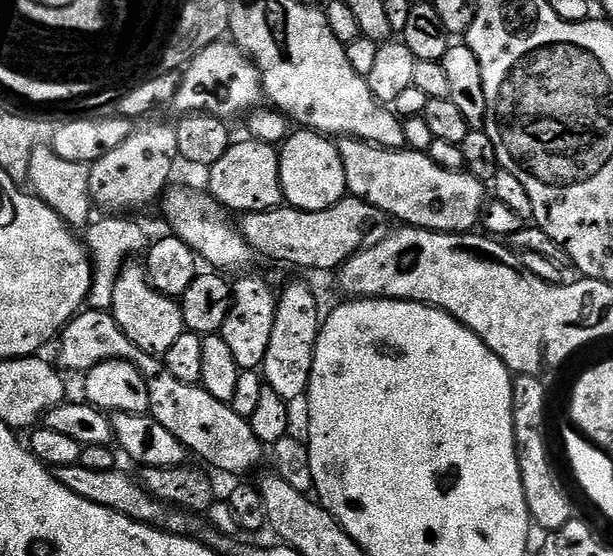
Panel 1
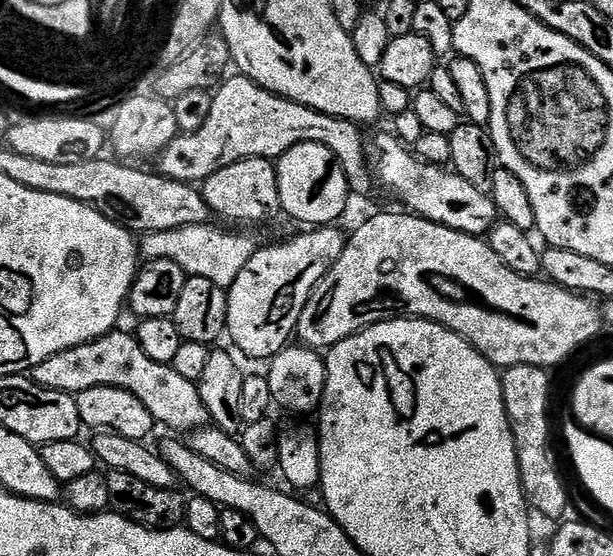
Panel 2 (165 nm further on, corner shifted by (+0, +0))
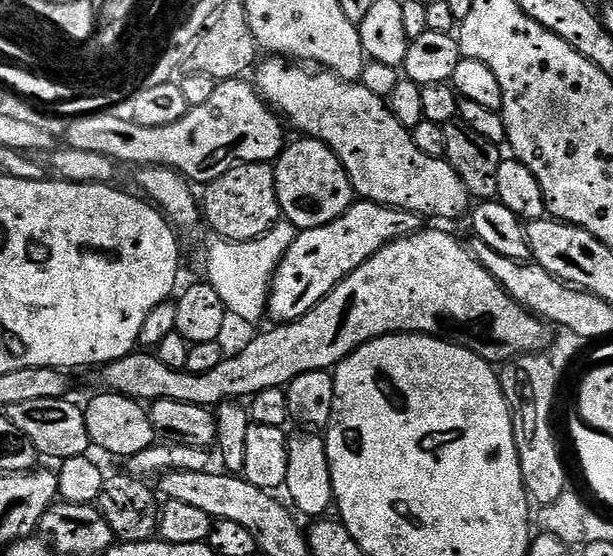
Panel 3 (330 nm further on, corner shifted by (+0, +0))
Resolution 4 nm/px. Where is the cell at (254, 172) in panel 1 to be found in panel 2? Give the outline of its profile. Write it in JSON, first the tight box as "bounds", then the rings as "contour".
{"bounds":[202,158,281,224],"contour":[[[250,158],[239,160],[206,178],[202,182],[202,195],[213,217],[237,220],[240,224],[260,224],[281,215],[280,191],[276,177],[276,165],[271,160]]]}

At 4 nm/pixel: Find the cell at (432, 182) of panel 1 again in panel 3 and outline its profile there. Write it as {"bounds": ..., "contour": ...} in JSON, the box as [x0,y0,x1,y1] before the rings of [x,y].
{"bounds":[63,79,286,186],"contour":[[[247,79],[221,80],[218,90],[203,106],[189,108],[187,114],[178,122],[166,126],[142,126],[137,120],[127,115],[115,116],[115,111],[100,110],[93,116],[80,116],[64,128],[63,143],[74,150],[90,150],[90,154],[102,154],[115,160],[117,165],[136,164],[135,166],[155,166],[172,168],[181,172],[193,185],[207,186],[218,179],[226,170],[237,164],[272,164],[280,159],[280,153],[286,147],[284,140],[283,119],[270,107],[267,100],[260,95],[255,83]]]}

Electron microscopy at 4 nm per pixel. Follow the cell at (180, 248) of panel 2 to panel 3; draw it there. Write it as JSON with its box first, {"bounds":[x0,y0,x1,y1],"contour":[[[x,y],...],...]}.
{"bounds":[204,219,298,324],"contour":[[[281,219],[264,236],[253,240],[225,240],[212,238],[204,252],[204,272],[206,283],[218,290],[225,308],[233,317],[256,324],[265,319],[268,311],[268,295],[272,289],[272,279],[290,246],[298,229],[289,220]]]}

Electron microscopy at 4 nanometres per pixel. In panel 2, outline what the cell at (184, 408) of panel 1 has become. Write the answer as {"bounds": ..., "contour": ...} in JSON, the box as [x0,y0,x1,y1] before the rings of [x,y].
{"bounds":[31,330,209,434],"contour":[[[113,330],[94,342],[62,350],[62,354],[54,354],[54,358],[43,360],[32,369],[31,380],[44,388],[73,394],[94,386],[114,386],[132,392],[134,398],[138,398],[138,402],[150,410],[153,421],[157,425],[165,424],[173,428],[176,431],[173,433],[191,434],[197,428],[209,427],[208,411],[202,402],[197,381],[182,378],[182,374],[178,374],[178,370],[174,370],[170,364],[154,362],[154,358],[142,350],[131,331],[120,331]]]}

